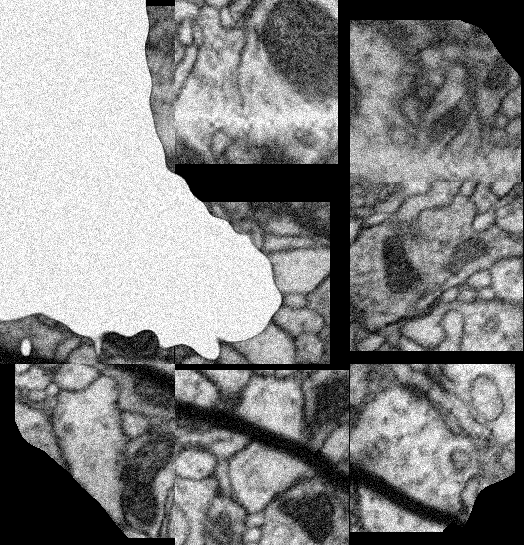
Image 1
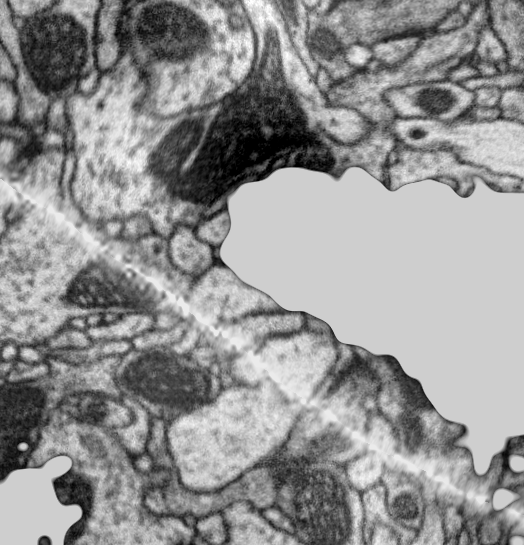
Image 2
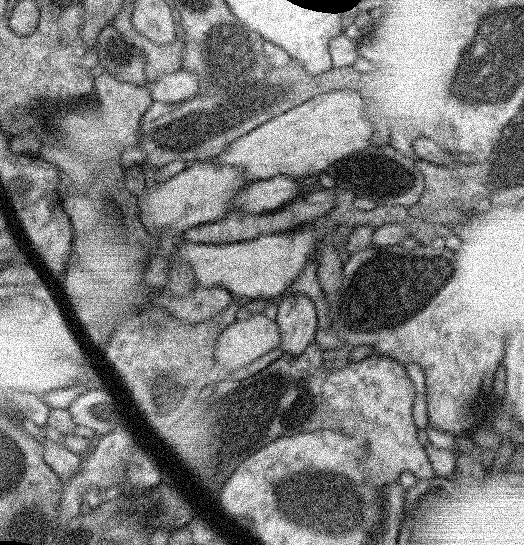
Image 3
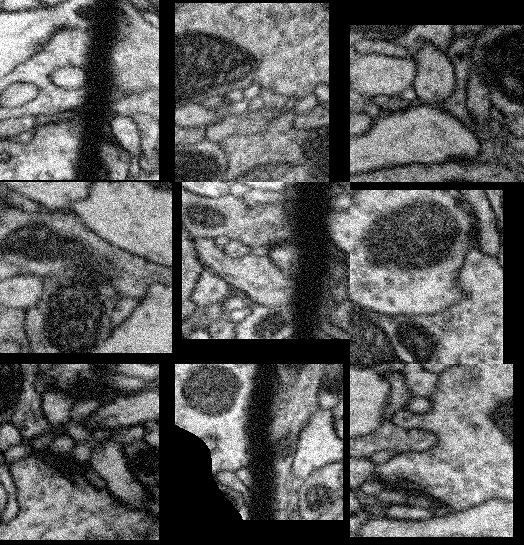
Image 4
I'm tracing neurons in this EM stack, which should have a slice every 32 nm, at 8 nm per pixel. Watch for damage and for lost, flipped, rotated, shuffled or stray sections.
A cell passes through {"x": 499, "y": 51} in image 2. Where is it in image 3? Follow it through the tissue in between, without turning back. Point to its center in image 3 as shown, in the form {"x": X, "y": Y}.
{"x": 63, "y": 461}

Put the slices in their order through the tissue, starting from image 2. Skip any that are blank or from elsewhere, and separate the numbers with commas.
2, 4, 3, 1

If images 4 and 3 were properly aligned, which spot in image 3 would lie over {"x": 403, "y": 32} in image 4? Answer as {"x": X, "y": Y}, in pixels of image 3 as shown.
{"x": 278, "y": 371}

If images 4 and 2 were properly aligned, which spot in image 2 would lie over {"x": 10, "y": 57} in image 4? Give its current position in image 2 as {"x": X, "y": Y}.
{"x": 492, "y": 159}

